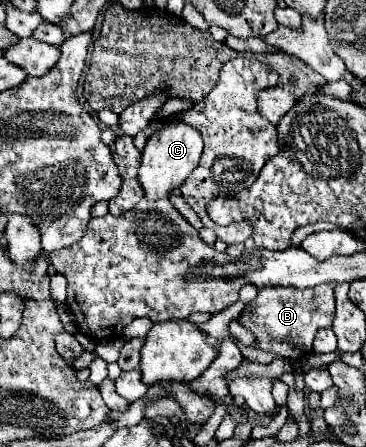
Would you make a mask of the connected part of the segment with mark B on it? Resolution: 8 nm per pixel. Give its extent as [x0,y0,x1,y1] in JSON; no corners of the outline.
[238,283,335,359]

